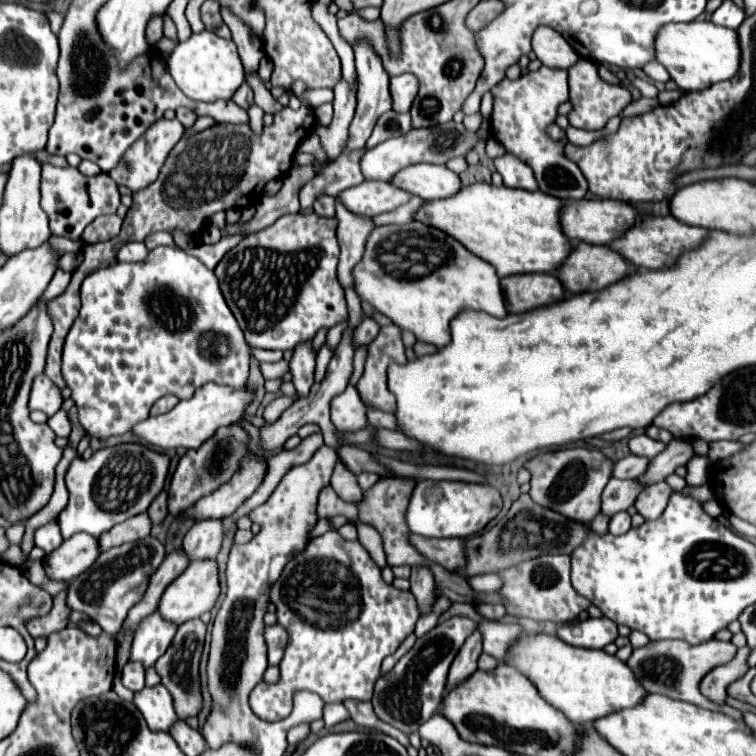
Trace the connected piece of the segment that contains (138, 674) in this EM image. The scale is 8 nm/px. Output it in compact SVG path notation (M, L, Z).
M126 664L124 670L122 670L122 684L132 692L140 692L144 688L142 664Z

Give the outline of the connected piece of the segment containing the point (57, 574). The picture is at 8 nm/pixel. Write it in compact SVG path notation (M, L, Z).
M86 534L72 536L44 558L46 576L50 580L70 582L76 576L80 576L86 568L90 568L90 564L94 564L94 560L98 558L98 554L100 554L98 542L94 540L94 536Z

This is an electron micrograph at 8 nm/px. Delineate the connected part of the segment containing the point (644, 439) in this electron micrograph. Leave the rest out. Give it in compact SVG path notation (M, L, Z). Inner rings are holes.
M638 434L638 436L632 436L630 442L628 442L628 448L632 454L638 454L638 456L646 456L646 458L654 458L656 454L660 454L666 444L646 436L646 434Z

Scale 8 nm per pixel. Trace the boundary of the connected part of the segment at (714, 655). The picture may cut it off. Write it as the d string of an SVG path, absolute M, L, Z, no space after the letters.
M662 640L662 642L648 642L642 648L634 648L632 656L628 658L628 666L634 672L634 676L646 686L650 694L664 694L674 700L686 700L692 704L700 704L702 708L710 708L714 712L724 712L736 720L742 718L742 714L736 708L730 708L726 704L712 704L700 690L700 678L708 674L712 668L716 668L722 662L732 660L736 654L736 646L732 642L720 642L720 640L708 640L706 644L690 646L684 640Z

